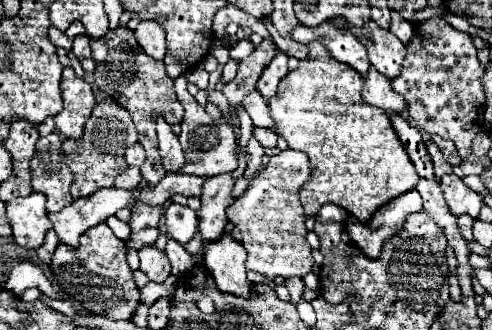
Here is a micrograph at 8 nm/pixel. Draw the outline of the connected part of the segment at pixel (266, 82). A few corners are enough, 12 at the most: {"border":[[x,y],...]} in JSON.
{"border":[[277,52],[263,70],[257,92],[269,100],[287,76],[287,54]]}

